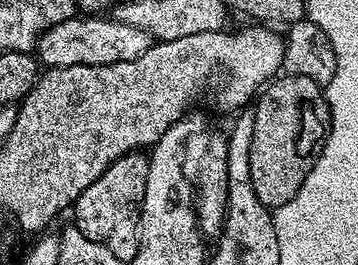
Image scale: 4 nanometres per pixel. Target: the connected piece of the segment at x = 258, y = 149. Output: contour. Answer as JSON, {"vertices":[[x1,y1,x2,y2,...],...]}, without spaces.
{"vertices":[[285,74,274,77,260,91,256,102,257,106,252,107,253,131,249,153,251,184,262,204,276,208,287,204,287,200,299,192,325,146,331,121,329,101,325,99,322,83,307,76]]}

